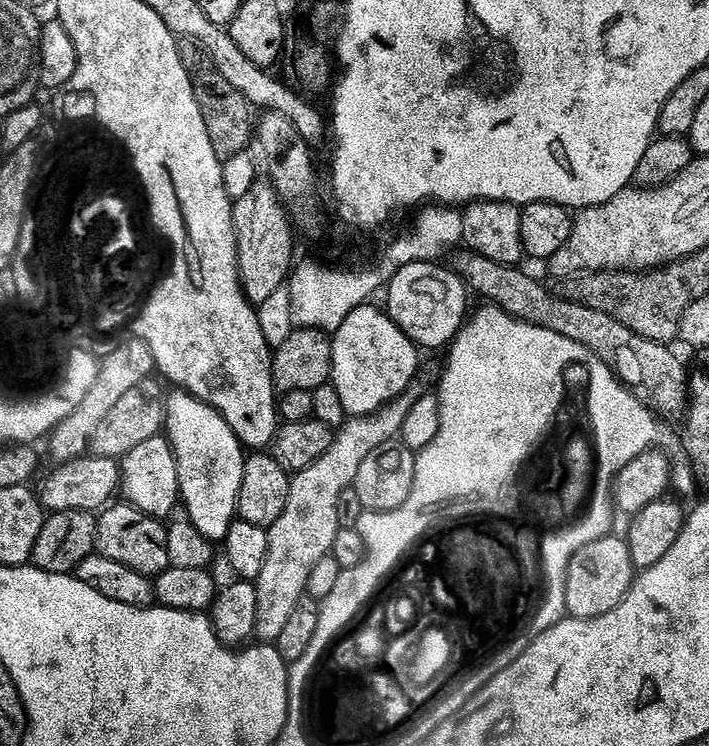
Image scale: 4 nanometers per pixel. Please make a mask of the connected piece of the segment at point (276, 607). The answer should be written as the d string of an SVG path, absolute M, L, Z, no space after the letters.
M406 391L375 415L348 418L336 432L336 440L330 450L326 450L326 454L322 454L314 466L306 466L306 470L292 476L290 499L286 502L282 518L278 518L278 522L267 529L269 550L261 574L254 581L258 590L256 636L261 641L275 642L278 634L282 634L294 606L305 599L307 580L314 566L322 558L332 555L334 538L341 528L338 522L338 498L342 498L342 490L355 485L362 461L372 451L378 450L378 446L393 443L399 437L406 416L418 397L413 392Z

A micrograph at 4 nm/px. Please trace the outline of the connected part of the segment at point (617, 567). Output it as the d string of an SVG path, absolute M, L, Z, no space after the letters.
M609 534L582 546L570 558L568 573L566 574L566 602L567 615L574 620L589 620L602 618L602 614L610 614L622 598L632 588L632 582L638 575L638 569L630 558L627 539Z

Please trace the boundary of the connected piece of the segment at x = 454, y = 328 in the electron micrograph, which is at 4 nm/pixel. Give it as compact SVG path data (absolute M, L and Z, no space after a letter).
M429 262L406 266L396 274L386 288L388 296L384 306L387 315L399 326L408 339L424 350L425 348L447 347L463 328L464 321L468 316L468 309L466 310L469 296L467 285L453 269L446 270L442 266Z

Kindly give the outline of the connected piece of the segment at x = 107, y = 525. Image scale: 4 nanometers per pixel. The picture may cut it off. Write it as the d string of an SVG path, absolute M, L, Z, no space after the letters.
M116 502L99 513L96 552L110 558L110 562L122 562L122 566L130 566L130 570L138 570L138 574L155 578L170 567L170 554L166 551L167 533L165 521L156 520L127 502Z

